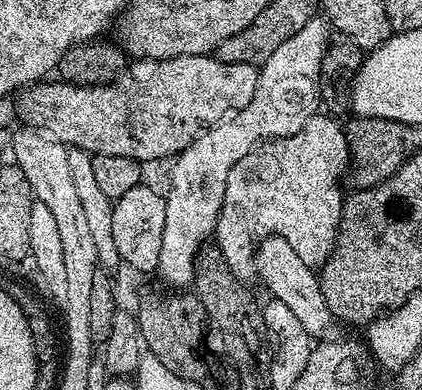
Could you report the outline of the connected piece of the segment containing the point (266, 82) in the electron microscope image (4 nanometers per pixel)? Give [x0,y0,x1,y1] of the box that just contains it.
[157,16,333,288]

